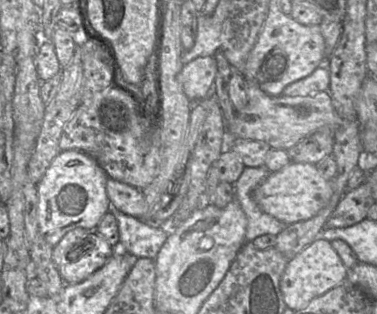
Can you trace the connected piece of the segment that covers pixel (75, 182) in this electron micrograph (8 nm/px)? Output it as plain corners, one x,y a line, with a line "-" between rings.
78,150
61,151
36,184
39,233
55,247
71,229
81,227
95,231
101,218
110,210
106,193
108,175
89,155

